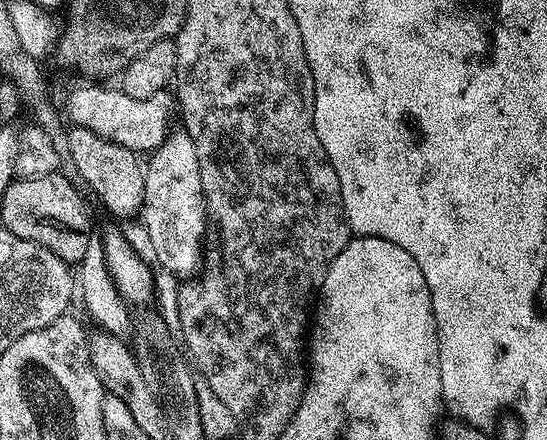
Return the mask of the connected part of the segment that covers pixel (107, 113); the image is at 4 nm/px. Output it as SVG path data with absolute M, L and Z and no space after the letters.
M111 85L83 86L87 87L77 88L67 99L67 115L72 119L70 122L74 126L89 129L93 133L97 133L101 137L105 137L109 141L136 153L150 153L161 146L169 133L167 122L171 119L171 111L173 115L173 99L167 91L157 93L153 97L145 97L145 101L137 101L137 97L129 97L121 89L115 88L114 91L113 88L107 87Z

